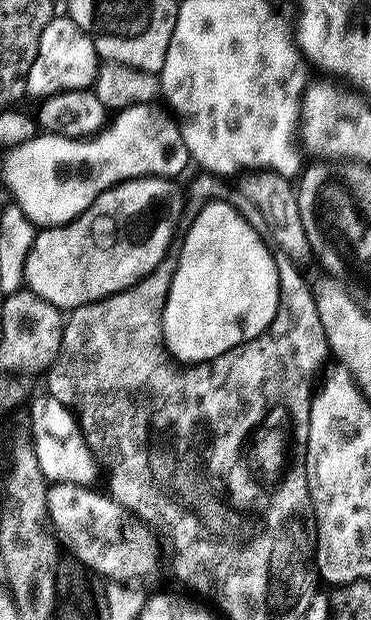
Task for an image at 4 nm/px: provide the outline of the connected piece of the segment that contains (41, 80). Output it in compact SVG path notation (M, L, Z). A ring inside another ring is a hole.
M53 16L46 31L42 31L38 55L34 59L34 67L30 67L27 96L45 99L56 93L87 90L95 82L97 68L98 58L92 37L79 29L71 17Z

